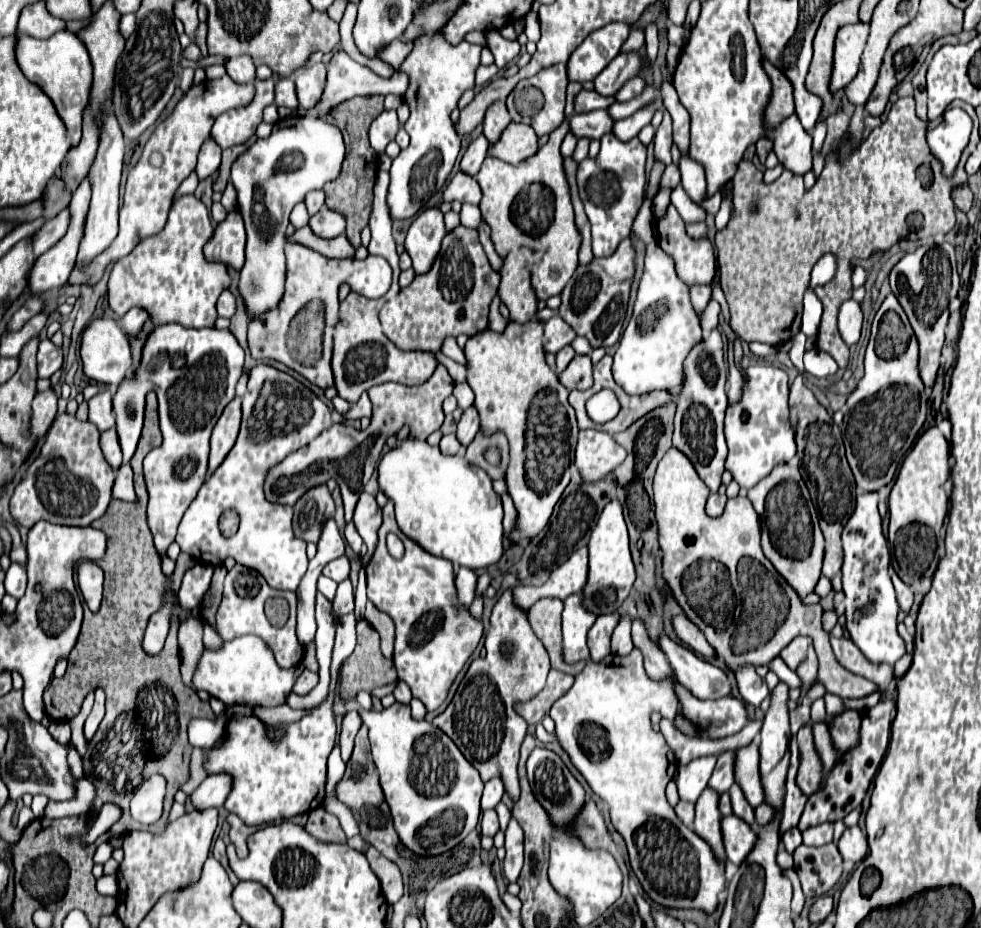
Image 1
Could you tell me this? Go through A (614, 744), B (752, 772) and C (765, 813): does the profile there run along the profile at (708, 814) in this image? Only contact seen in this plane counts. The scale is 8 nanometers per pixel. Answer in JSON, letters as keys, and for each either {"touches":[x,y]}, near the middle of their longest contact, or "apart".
{"A":{"touches":[707,845]},"B":"apart","C":"apart"}

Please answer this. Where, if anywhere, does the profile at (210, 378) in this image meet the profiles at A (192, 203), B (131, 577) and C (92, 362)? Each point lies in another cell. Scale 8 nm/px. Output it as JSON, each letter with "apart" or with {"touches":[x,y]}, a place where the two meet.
{"A":{"touches":[184,325]},"B":{"touches":[142,429]},"C":{"touches":[120,382]}}

